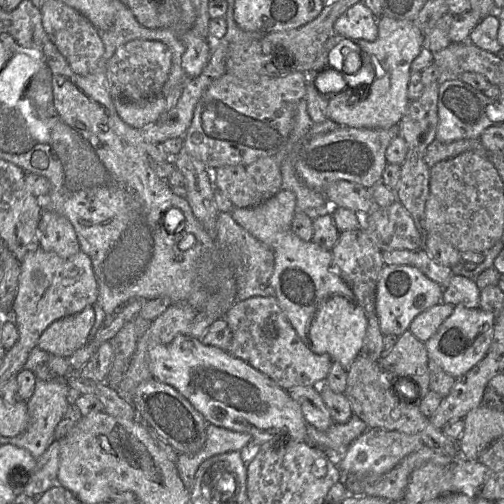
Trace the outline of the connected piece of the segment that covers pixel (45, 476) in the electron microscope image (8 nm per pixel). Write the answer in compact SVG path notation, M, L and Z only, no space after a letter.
M55 440L37 459L35 469L24 487L23 494L40 497L43 493L58 484L61 441Z

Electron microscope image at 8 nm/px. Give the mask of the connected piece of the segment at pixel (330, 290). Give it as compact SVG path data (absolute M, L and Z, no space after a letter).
M281 190L252 207L235 207L233 219L274 253L272 286L287 320L301 340L316 354L328 354L348 371L360 354L368 318L354 293L335 270L333 255L313 241L301 240L292 230L296 196Z

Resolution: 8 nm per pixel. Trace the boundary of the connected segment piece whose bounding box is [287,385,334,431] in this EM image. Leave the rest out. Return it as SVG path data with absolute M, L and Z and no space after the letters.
M320 385L290 388L287 391L300 405L308 425L313 425L320 431L325 431L334 423L329 410L322 400Z

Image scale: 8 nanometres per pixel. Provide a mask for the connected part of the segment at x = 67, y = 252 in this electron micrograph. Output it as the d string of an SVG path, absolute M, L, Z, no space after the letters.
M42 210L39 245L43 250L62 258L68 258L81 250L78 236L69 219L51 210Z

